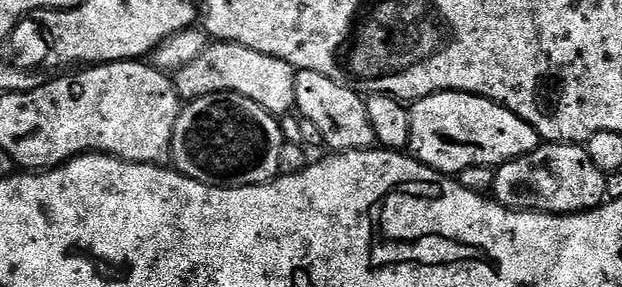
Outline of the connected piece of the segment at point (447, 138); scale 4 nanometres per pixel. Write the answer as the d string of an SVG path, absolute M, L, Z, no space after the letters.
M443 90L425 98L419 98L411 103L408 111L410 118L410 140L408 150L412 157L434 168L439 174L459 176L471 166L490 166L499 168L505 162L512 162L515 158L526 156L542 145L540 134L526 120L514 116L505 106L499 106L488 98L477 94L467 94L461 90Z

